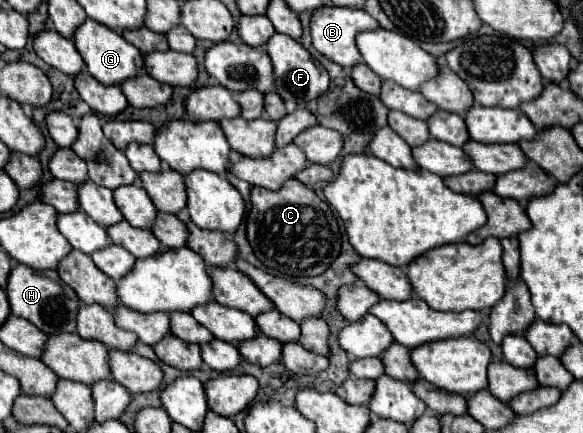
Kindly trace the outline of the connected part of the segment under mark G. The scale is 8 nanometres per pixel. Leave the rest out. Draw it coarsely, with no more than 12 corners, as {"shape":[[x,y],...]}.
{"shape":[[86,21],[74,31],[88,73],[104,85],[144,73],[120,33]]}

